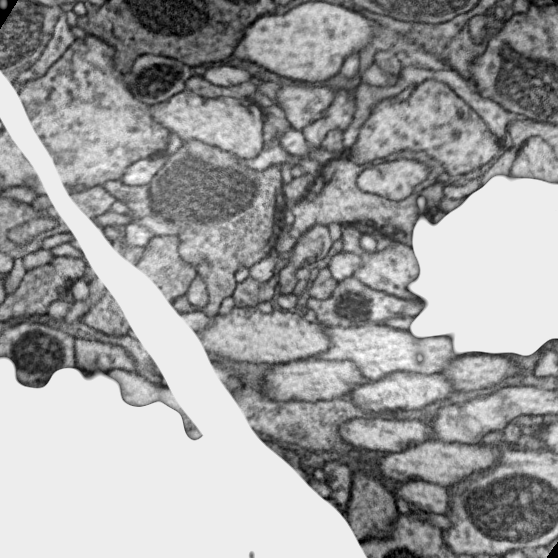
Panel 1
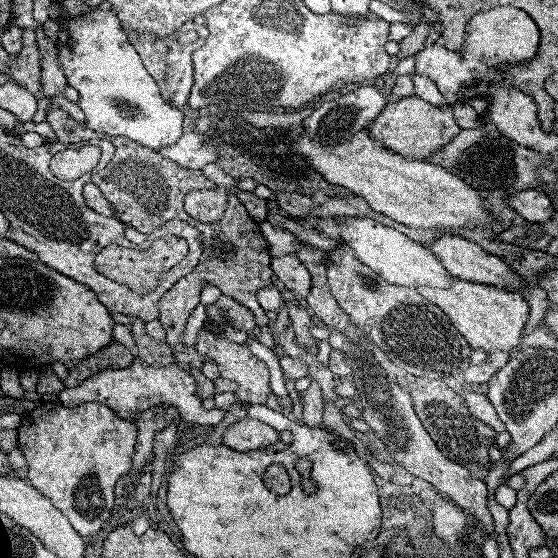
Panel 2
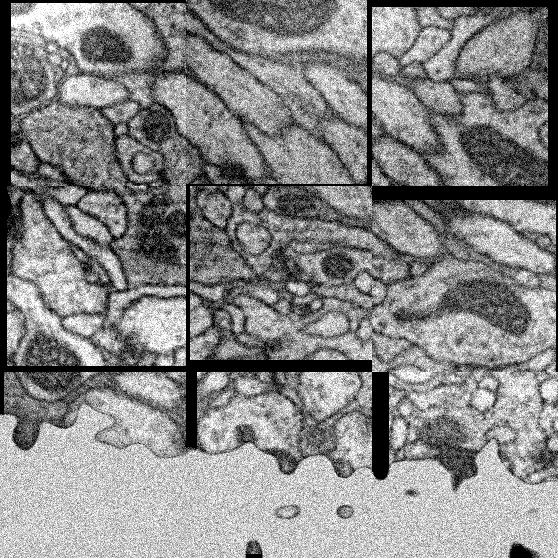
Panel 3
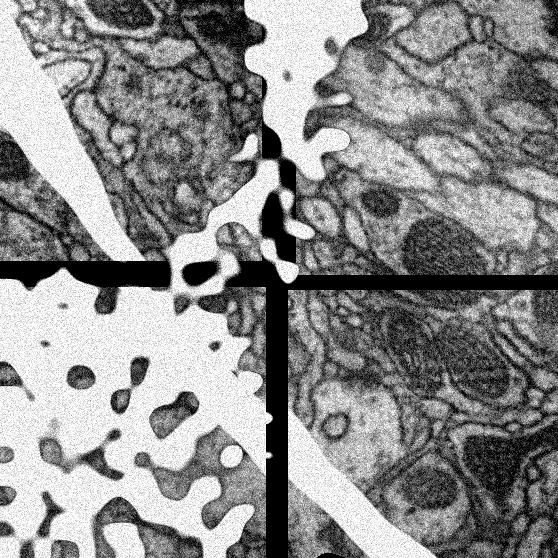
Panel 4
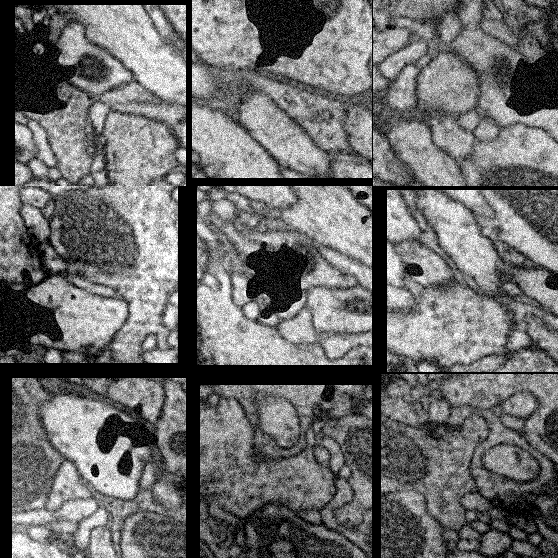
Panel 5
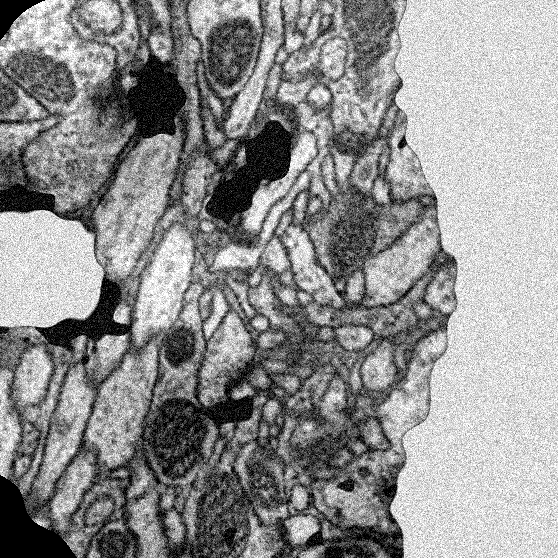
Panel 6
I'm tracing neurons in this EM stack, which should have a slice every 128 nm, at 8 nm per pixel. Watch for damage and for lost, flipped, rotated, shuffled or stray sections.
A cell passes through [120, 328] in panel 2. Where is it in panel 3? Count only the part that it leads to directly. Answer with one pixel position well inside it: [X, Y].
[87, 226]

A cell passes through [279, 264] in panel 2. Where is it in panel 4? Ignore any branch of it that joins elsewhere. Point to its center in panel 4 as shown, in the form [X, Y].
[322, 217]

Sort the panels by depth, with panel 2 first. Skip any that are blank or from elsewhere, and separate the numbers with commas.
2, 4, 6, 1, 5, 3

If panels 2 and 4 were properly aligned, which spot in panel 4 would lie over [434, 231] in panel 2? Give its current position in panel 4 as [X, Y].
[450, 147]

